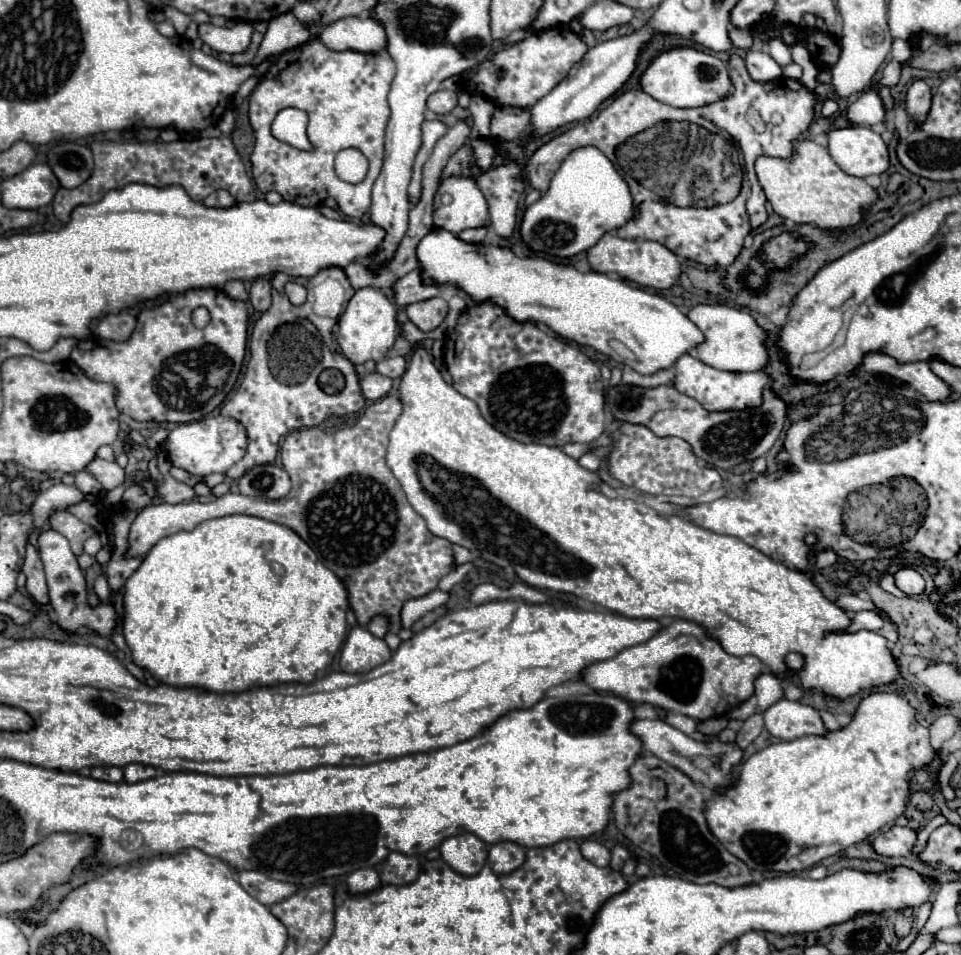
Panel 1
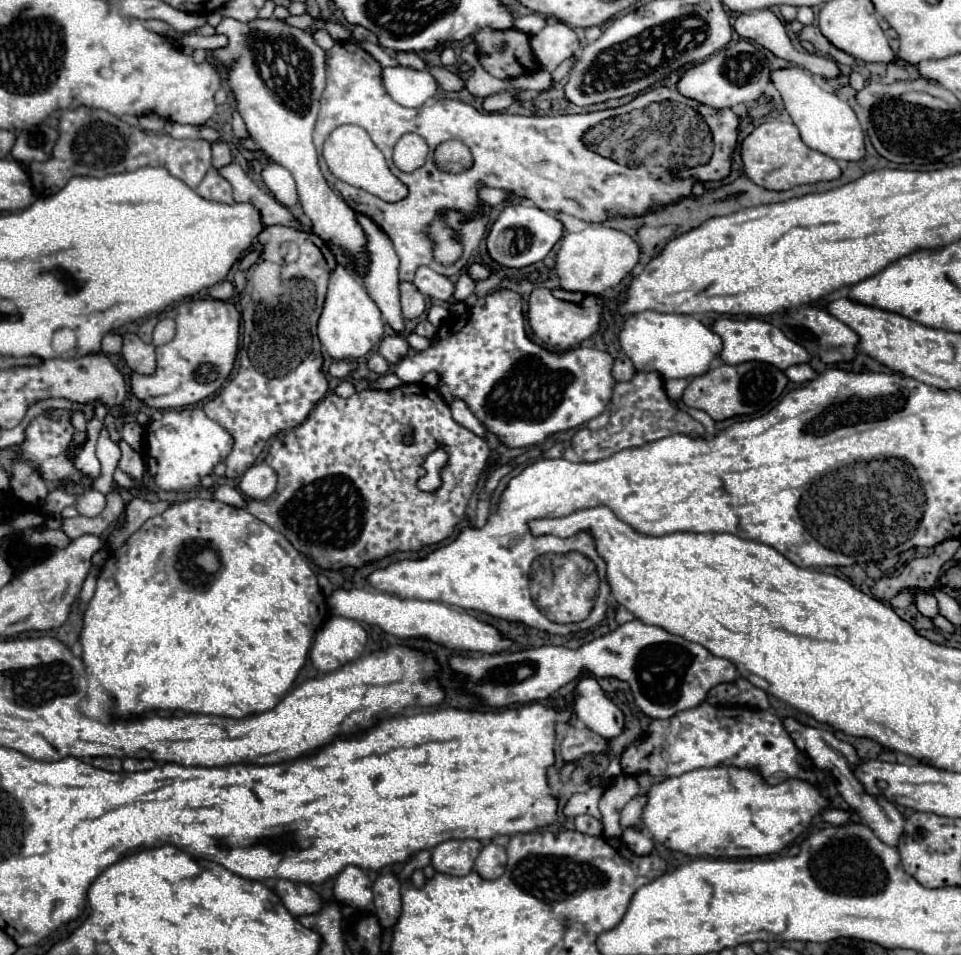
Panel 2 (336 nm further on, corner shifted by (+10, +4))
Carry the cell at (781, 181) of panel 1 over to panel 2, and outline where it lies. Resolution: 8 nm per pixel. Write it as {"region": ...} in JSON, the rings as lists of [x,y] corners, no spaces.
{"region":[[[771,120],[757,126],[741,144],[741,156],[745,174],[757,186],[765,190],[789,190],[801,184],[815,184],[827,182],[841,176],[841,168],[837,162],[817,150],[811,150],[799,136],[799,130],[791,122]]]}

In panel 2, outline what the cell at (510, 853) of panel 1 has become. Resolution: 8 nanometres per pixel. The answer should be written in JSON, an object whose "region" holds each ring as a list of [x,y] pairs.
{"region":[[[487,844],[483,846],[481,854],[475,860],[475,870],[487,880],[495,880],[505,872],[505,864],[507,864],[505,848],[497,844]]]}

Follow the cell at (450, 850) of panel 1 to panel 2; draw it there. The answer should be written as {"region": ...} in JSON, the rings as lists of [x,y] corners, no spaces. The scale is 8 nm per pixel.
{"region":[[[445,840],[433,848],[431,866],[441,874],[465,876],[471,872],[479,852],[479,840]]]}

